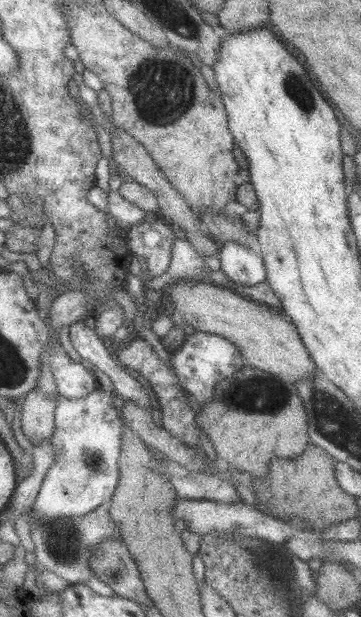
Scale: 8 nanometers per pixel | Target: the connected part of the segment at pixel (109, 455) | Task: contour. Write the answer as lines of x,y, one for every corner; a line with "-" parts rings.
102,388
90,397
71,400
60,396
60,407
56,413
57,431
50,440
58,449
58,460
50,469
44,481
39,499
34,505
38,517
47,523
56,523
59,519
79,518
89,514
105,503
111,503
122,481
121,460
124,452
125,418
123,411
115,406
115,395

